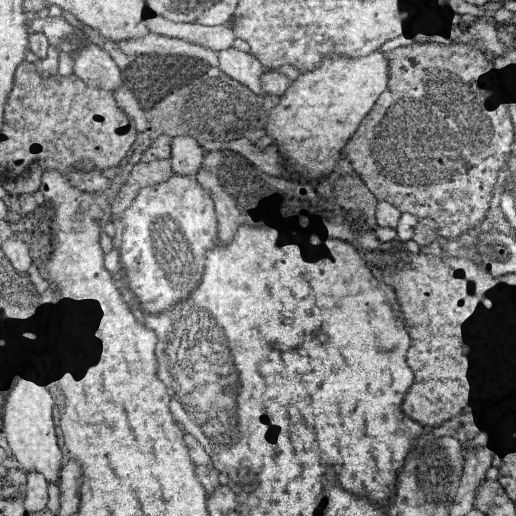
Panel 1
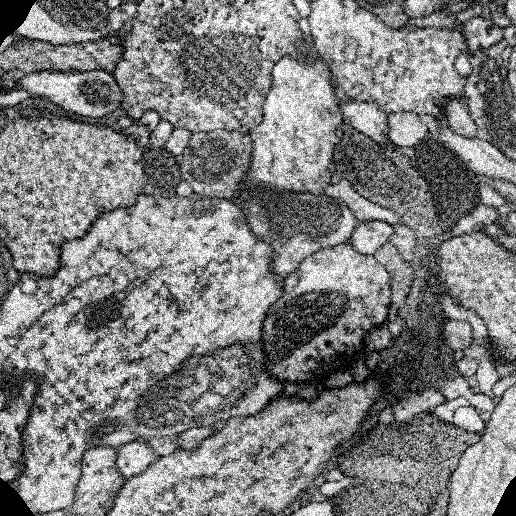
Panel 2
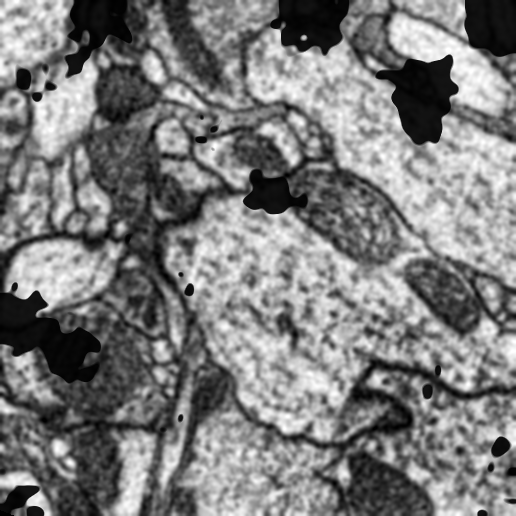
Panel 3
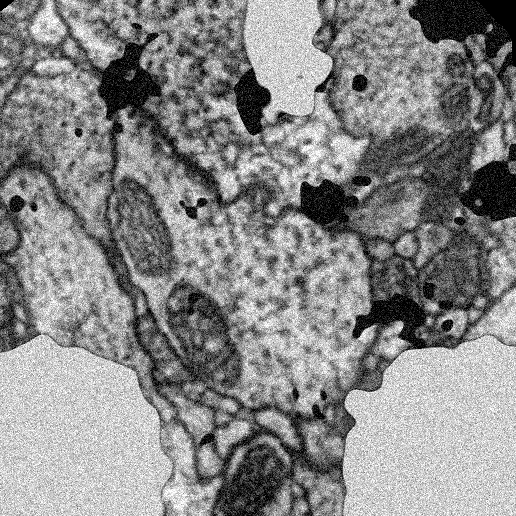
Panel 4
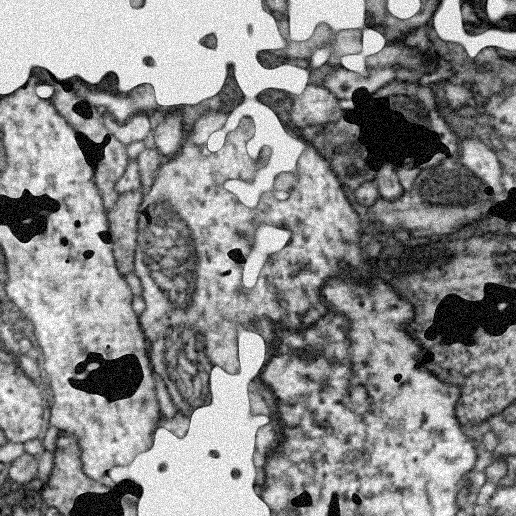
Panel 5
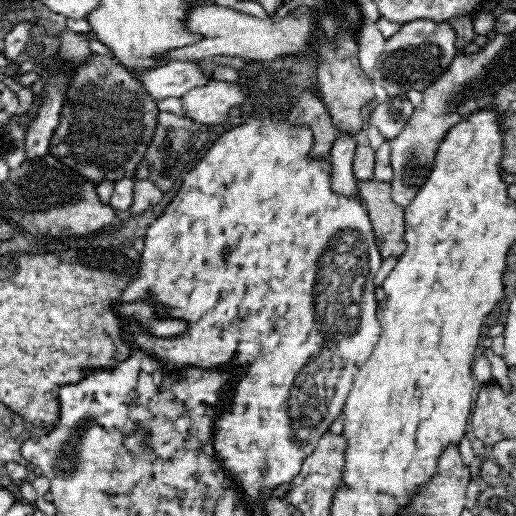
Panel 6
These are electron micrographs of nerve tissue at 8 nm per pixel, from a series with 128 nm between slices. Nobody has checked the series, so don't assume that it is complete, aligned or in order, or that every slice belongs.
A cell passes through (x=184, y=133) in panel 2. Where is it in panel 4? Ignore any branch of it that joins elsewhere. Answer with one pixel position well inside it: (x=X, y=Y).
(x=377, y=249)

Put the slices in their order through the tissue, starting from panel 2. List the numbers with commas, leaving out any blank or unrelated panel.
2, 1, 3, 6, 5, 4

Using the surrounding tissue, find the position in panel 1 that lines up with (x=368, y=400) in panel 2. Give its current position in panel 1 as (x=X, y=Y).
(x=80, y=289)

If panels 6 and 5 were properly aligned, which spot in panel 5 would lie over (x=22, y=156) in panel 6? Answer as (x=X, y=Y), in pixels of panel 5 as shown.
(x=493, y=156)

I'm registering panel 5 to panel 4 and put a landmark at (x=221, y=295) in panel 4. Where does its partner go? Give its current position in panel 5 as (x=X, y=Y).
(x=205, y=252)

